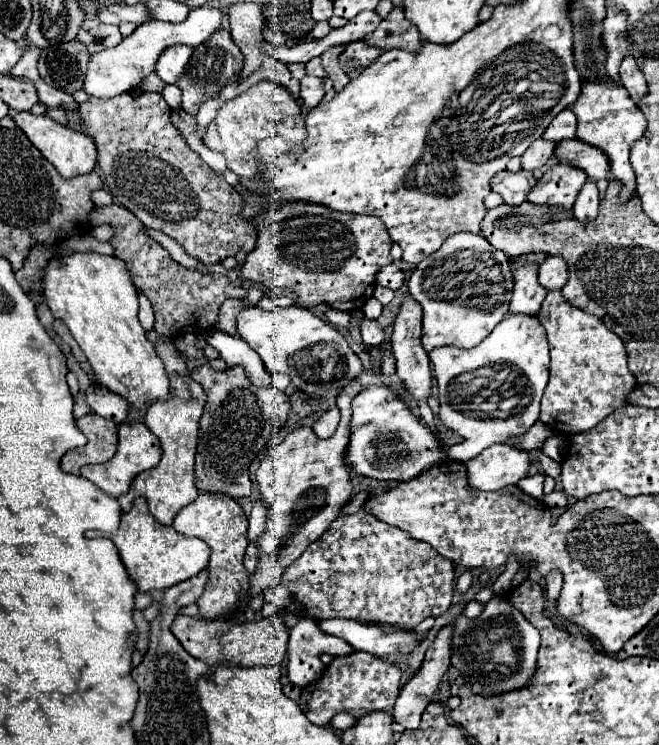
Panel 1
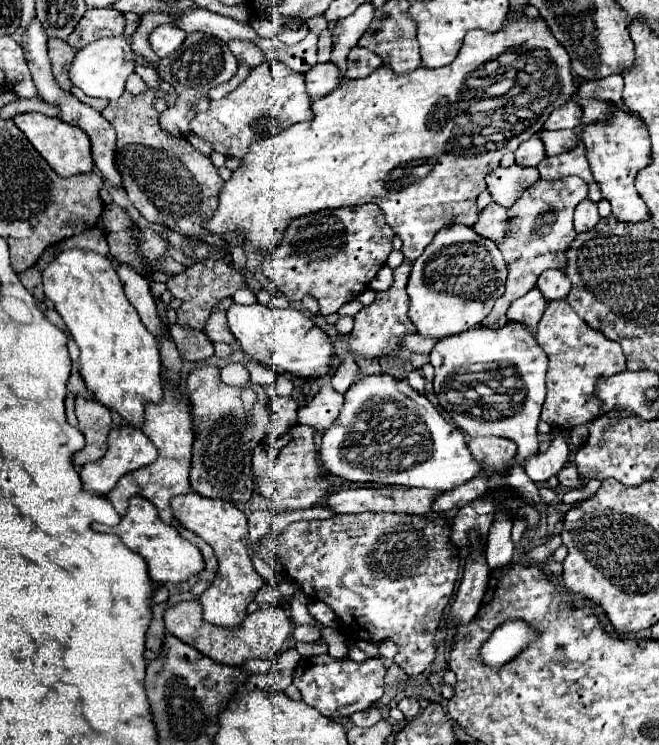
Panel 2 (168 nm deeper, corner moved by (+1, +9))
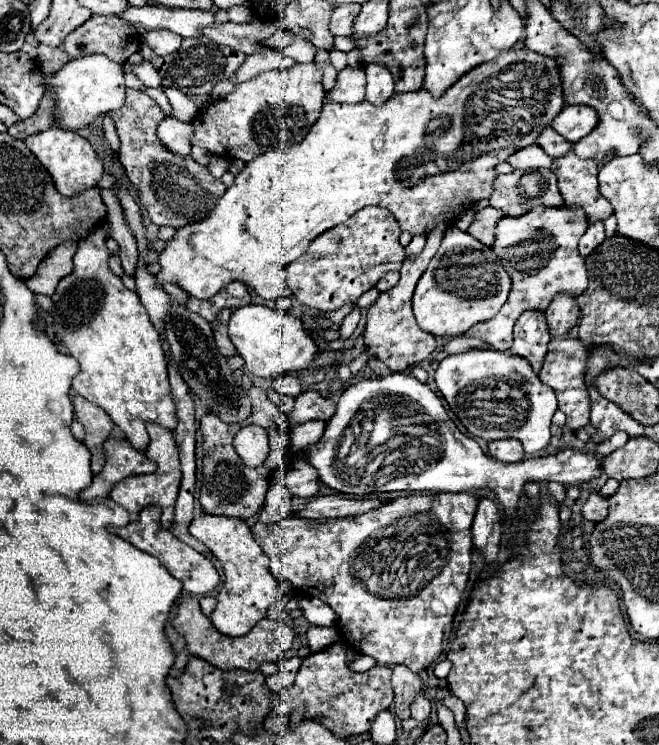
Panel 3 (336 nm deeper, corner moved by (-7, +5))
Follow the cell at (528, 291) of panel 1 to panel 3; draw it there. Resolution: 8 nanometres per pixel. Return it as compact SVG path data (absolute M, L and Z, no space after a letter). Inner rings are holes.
M524 312L514 326L514 344L508 350L512 356L520 356L532 364L532 370L538 374L548 352L548 326L542 312Z

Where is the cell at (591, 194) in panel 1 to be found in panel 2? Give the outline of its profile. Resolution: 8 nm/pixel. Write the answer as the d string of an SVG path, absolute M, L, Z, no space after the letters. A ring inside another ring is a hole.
M582 200L578 206L576 206L576 212L574 212L574 230L576 232L588 232L590 228L594 228L598 224L600 216L598 216L598 206L592 204L592 200Z

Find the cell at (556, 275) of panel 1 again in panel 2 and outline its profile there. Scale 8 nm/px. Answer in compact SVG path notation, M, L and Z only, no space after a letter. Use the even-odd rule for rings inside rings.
M556 268L542 272L536 286L540 288L546 300L560 300L560 298L566 298L570 292L568 276L564 274L564 270L556 270Z

